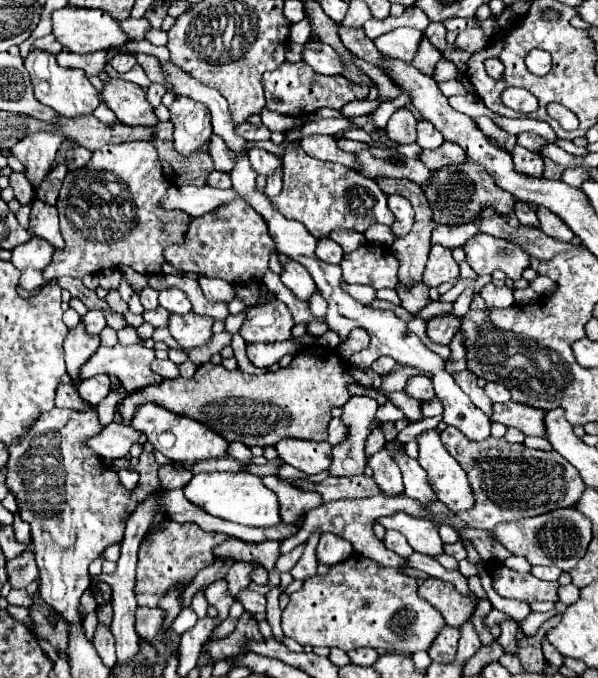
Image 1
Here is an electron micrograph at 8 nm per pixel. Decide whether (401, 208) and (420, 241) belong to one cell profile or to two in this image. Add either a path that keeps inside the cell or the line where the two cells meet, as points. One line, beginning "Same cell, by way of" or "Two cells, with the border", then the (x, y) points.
Two cells, with the border (389, 194), (398, 194), (405, 197), (410, 201), (415, 211), (415, 223), (410, 233), (405, 237), (395, 238)

